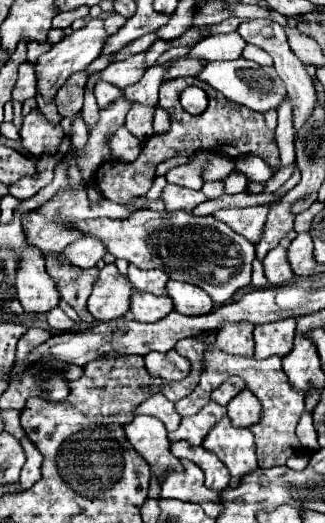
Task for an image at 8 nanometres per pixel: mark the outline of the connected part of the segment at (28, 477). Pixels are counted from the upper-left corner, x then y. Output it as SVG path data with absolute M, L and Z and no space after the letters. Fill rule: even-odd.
M27 437L21 439L21 447L23 447L25 455L27 455L27 461L25 461L23 469L21 469L21 481L19 483L21 483L21 489L29 489L29 487L33 487L41 479L39 467L41 467L43 457L41 457L37 447Z

